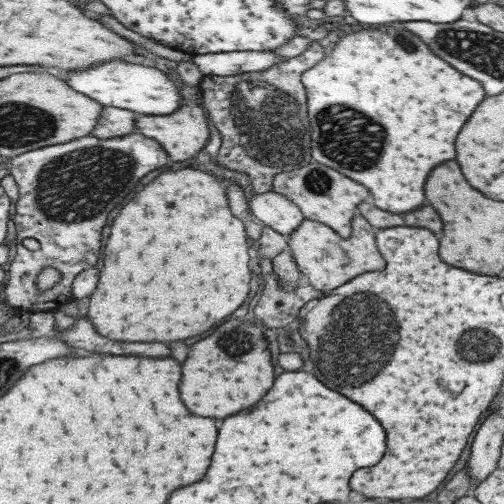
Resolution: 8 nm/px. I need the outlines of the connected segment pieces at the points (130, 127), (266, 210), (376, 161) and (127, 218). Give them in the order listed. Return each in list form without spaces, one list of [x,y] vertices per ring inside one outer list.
[[[104,108],[105,114],[101,114],[100,122],[97,123],[93,135],[97,138],[111,139],[121,136],[129,136],[138,132],[137,118],[139,114],[123,108]]]
[[[275,190],[254,194],[250,200],[250,210],[266,226],[286,236],[293,234],[306,219],[293,200]]]
[[[383,28],[383,30],[361,30],[361,32],[355,32],[355,34],[347,34],[342,35],[337,42],[335,42],[333,49],[324,56],[325,60],[320,61],[321,64],[319,66],[315,66],[313,70],[305,70],[305,90],[309,90],[309,118],[313,118],[313,160],[322,164],[323,166],[333,166],[333,170],[341,170],[341,174],[345,174],[347,178],[353,178],[353,182],[361,182],[361,186],[369,186],[369,194],[373,196],[373,200],[370,200],[373,205],[375,205],[379,210],[383,210],[385,212],[389,212],[391,214],[401,214],[401,212],[411,212],[411,210],[415,210],[415,208],[419,208],[421,204],[423,204],[423,184],[425,184],[425,178],[427,178],[427,174],[437,166],[437,164],[441,164],[441,162],[447,162],[447,160],[453,160],[453,140],[455,140],[455,136],[457,136],[457,132],[459,132],[459,128],[465,124],[465,120],[469,118],[469,114],[475,110],[475,106],[483,100],[483,88],[481,88],[481,84],[479,82],[475,82],[475,80],[471,80],[471,78],[465,78],[463,74],[459,74],[457,70],[453,70],[449,64],[445,64],[443,60],[439,60],[435,54],[431,54],[429,50],[427,50],[427,46],[423,46],[421,44],[421,40],[417,40],[413,34],[409,34],[407,30],[401,30],[401,28]]]
[[[185,168],[179,172],[165,172],[123,208],[123,212],[119,214],[119,218],[113,222],[113,228],[111,228],[111,236],[109,236],[109,244],[107,244],[107,252],[103,260],[103,266],[105,266],[103,280],[99,288],[95,290],[95,294],[90,296],[88,303],[88,316],[101,336],[109,336],[113,340],[123,340],[123,342],[179,342],[215,328],[247,302],[251,292],[251,278],[255,278],[251,276],[251,268],[249,268],[248,228],[244,221],[241,222],[239,218],[233,216],[227,196],[217,177],[201,170]]]

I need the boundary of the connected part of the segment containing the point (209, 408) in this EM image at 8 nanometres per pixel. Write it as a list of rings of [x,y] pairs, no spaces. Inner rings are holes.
[[[229,320],[193,346],[193,352],[185,362],[185,378],[181,384],[181,396],[193,414],[229,418],[261,402],[273,388],[273,358],[269,364],[269,346],[263,328],[259,328],[259,322],[255,323],[257,326],[251,322],[253,320]]]

